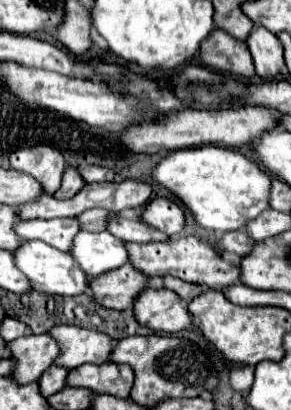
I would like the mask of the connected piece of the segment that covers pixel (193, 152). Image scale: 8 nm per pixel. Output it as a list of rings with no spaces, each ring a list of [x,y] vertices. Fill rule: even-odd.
[[[200,146],[200,148],[186,148],[172,152],[152,170],[152,176],[170,192],[174,192],[192,210],[194,220],[202,228],[214,232],[230,232],[230,230],[246,228],[246,224],[252,222],[252,218],[258,218],[268,208],[270,186],[272,186],[272,176],[266,170],[262,170],[254,160],[246,158],[238,150],[220,148],[220,146]]]

